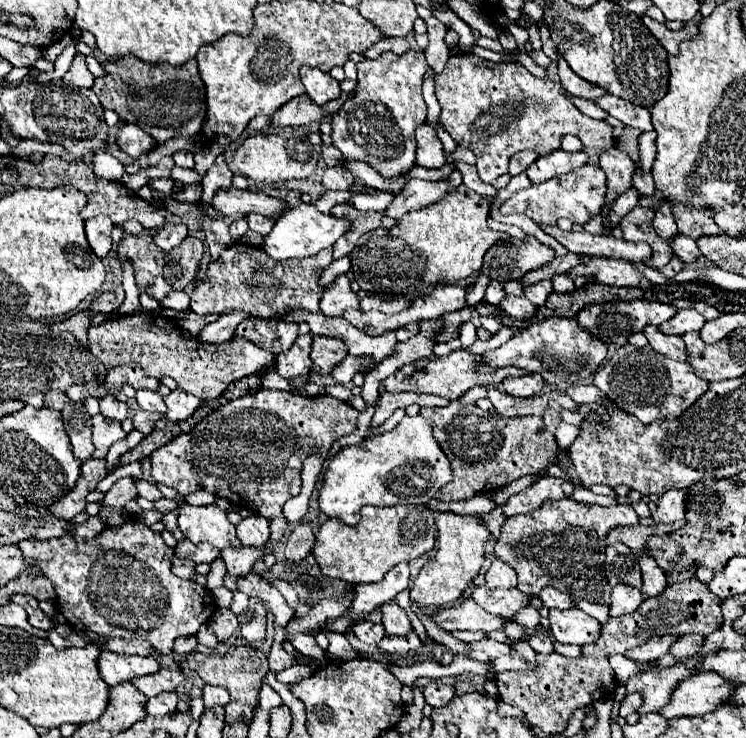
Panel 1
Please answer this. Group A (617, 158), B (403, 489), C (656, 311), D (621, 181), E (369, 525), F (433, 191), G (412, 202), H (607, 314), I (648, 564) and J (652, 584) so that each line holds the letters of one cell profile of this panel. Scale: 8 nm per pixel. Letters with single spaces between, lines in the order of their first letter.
A D
B
C H
E
F G
I J

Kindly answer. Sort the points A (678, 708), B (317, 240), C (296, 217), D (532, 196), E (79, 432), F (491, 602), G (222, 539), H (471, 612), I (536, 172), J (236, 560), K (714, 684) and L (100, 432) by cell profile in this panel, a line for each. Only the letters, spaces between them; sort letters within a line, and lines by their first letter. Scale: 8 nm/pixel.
A K
B C
D
E
F
G
H
I
J
L

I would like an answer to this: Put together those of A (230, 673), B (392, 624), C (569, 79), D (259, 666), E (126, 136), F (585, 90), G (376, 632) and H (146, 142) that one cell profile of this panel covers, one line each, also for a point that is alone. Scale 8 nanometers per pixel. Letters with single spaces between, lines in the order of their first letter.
A D
B
C F
E H
G

